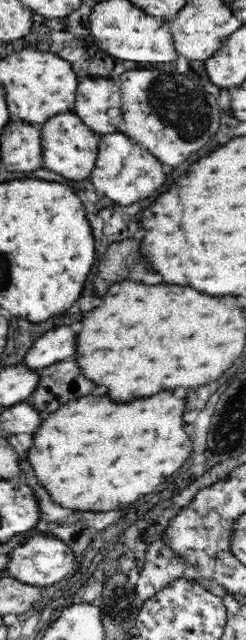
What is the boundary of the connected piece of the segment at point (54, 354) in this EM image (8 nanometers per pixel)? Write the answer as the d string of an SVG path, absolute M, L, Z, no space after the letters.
M57 327L41 335L24 355L23 364L31 370L41 370L57 361L71 359L75 353L75 333L69 327Z

